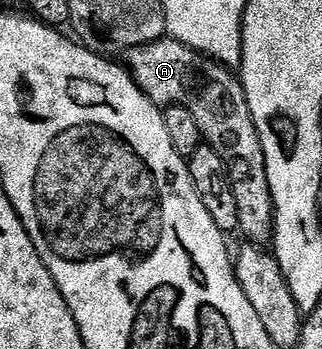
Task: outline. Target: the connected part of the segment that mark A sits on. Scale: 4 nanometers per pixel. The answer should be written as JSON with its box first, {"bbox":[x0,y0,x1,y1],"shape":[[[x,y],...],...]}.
{"bbox":[124,35,275,243],"shape":[[[169,35],[161,41],[126,50],[124,65],[140,91],[144,91],[154,105],[179,105],[192,114],[192,119],[196,119],[200,126],[203,142],[213,147],[228,167],[232,195],[236,195],[241,236],[246,236],[245,240],[250,243],[269,242],[275,235],[274,200],[268,187],[264,147],[260,147],[260,135],[256,131],[241,80],[226,66]]]}

